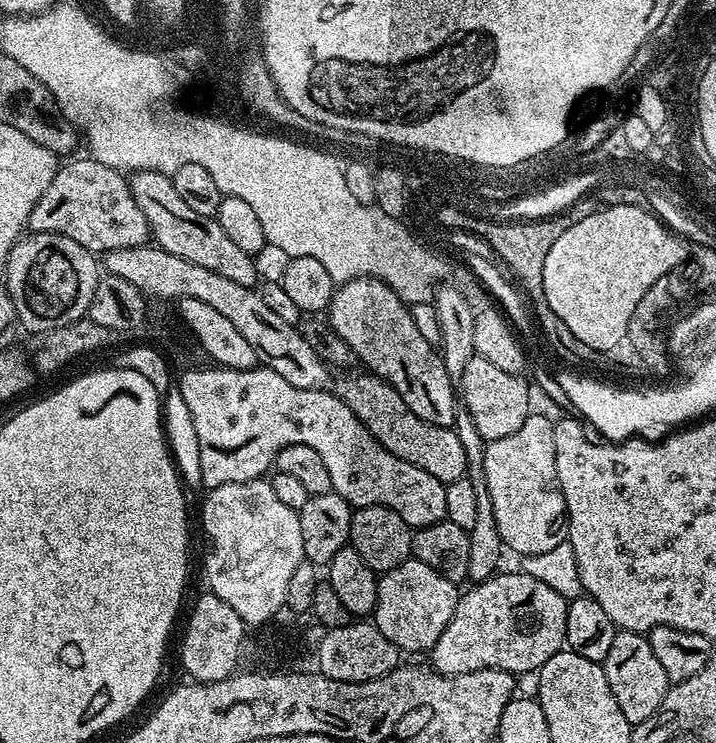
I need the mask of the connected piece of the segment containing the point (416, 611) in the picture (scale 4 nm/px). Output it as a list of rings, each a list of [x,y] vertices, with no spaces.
[[[415,558],[406,559],[394,570],[379,577],[376,585],[375,626],[382,634],[386,634],[386,638],[390,638],[390,642],[394,642],[394,646],[399,648],[401,653],[427,653],[436,645],[438,638],[442,638],[442,630],[446,630],[446,622],[450,622],[454,606],[458,606],[461,595],[461,589],[454,582],[442,578],[438,570],[430,570],[426,562],[418,562]]]

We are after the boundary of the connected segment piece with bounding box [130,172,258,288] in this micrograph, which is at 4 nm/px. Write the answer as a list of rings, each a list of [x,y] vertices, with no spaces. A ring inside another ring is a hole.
[[[133,172],[130,187],[134,202],[138,202],[138,210],[146,214],[148,230],[155,247],[170,254],[178,254],[178,258],[186,258],[186,262],[195,262],[205,270],[214,270],[214,274],[222,274],[222,278],[230,278],[230,282],[238,282],[238,286],[257,287],[257,261],[254,257],[239,248],[222,231],[222,226],[215,218],[198,214],[192,207],[186,206],[178,190],[174,190],[171,175],[163,172]]]

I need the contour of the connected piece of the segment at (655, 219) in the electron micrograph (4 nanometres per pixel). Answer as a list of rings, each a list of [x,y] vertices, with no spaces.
[[[635,203],[610,204],[600,208],[594,214],[583,216],[574,222],[574,226],[570,226],[570,230],[562,230],[562,234],[554,241],[554,246],[550,246],[550,254],[546,254],[546,266],[542,266],[542,286],[546,290],[546,302],[550,302],[550,310],[554,310],[561,324],[577,336],[578,342],[594,342],[596,352],[599,348],[610,348],[613,338],[622,334],[622,322],[628,317],[630,302],[635,302],[638,294],[644,292],[648,284],[652,284],[652,279],[660,275],[662,269],[670,267],[670,262],[677,261],[682,252],[682,249],[678,247],[680,239],[681,237],[671,231],[657,215],[646,208],[639,208]]]

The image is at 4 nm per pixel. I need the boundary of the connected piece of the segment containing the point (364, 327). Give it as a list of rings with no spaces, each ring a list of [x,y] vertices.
[[[358,276],[355,280],[348,280],[333,291],[332,300],[326,309],[326,319],[338,334],[338,338],[342,338],[346,346],[350,346],[357,361],[373,376],[382,378],[390,386],[394,386],[394,390],[402,394],[402,402],[406,402],[406,406],[410,406],[410,410],[414,410],[418,418],[434,426],[453,427],[458,403],[457,387],[447,373],[441,353],[430,342],[426,342],[418,326],[414,326],[411,307],[400,299],[391,286],[374,276]]]

